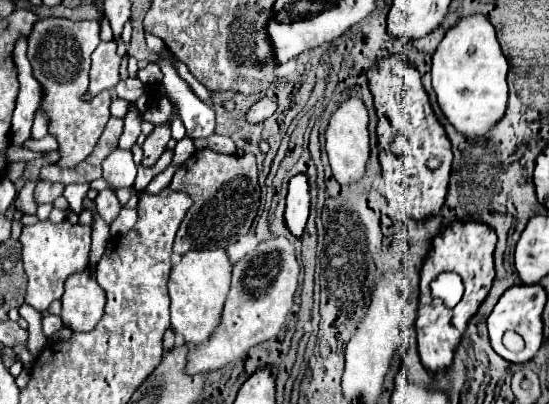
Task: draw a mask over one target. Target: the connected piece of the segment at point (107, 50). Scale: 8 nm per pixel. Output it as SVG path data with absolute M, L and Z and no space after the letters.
M101 42L93 52L91 64L91 84L89 94L97 96L103 90L113 88L119 82L119 64L121 58L117 56L117 42Z

